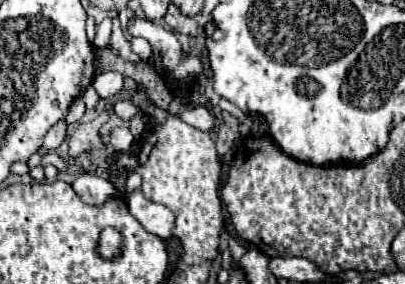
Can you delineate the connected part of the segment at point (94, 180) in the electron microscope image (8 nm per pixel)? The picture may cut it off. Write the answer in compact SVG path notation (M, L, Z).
M80 173L78 179L72 183L74 191L80 195L80 199L88 205L100 205L106 203L112 197L120 197L122 193L112 185L112 181L96 177L92 173Z

